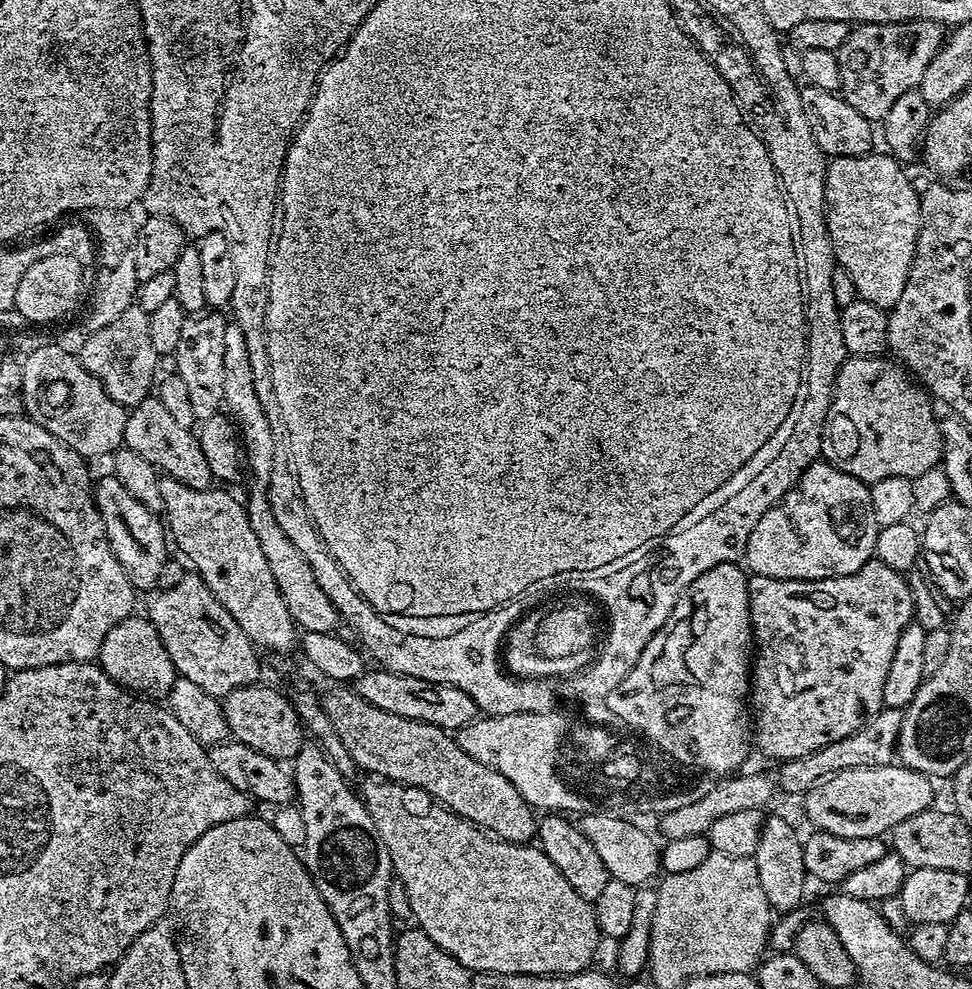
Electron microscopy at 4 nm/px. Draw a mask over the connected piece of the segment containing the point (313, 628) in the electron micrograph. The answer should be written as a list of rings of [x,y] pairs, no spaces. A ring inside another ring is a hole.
[[[256,492],[252,501],[247,501],[248,516],[252,519],[253,526],[260,539],[262,550],[270,562],[270,568],[274,574],[280,592],[284,595],[289,608],[292,609],[293,617],[304,632],[330,632],[335,633],[339,624],[342,624],[342,617],[334,602],[326,594],[323,585],[318,582],[310,562],[304,557],[302,550],[294,546],[294,542],[282,530],[274,511],[273,501],[268,500],[264,492]]]

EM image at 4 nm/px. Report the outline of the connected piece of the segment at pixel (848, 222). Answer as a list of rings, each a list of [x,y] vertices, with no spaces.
[[[834,156],[828,160],[826,178],[826,211],[828,229],[836,255],[835,263],[849,270],[859,299],[874,306],[891,310],[905,299],[913,275],[912,263],[918,260],[918,245],[922,217],[920,215],[921,193],[908,181],[902,164],[895,156]]]

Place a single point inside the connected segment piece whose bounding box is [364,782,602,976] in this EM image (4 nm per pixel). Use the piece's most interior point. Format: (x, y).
(496, 907)

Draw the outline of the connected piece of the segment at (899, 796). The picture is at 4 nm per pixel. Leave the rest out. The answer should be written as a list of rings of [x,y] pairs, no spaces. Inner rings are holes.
[[[899,763],[879,764],[874,768],[842,768],[834,778],[830,778],[822,786],[803,797],[802,804],[808,811],[810,819],[816,823],[815,827],[821,832],[838,834],[842,838],[870,838],[871,836],[883,837],[891,833],[894,826],[906,818],[919,812],[929,811],[932,804],[932,784],[923,772],[917,772],[911,766],[899,768]]]

